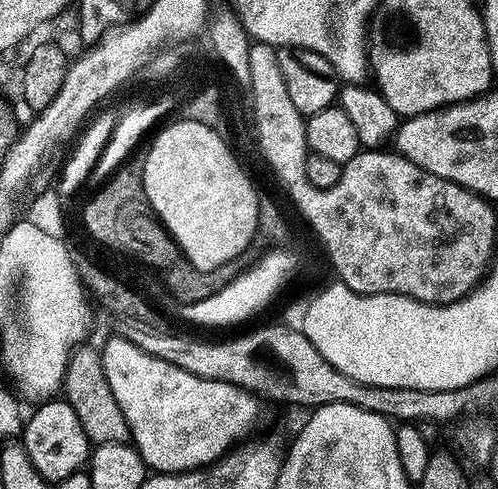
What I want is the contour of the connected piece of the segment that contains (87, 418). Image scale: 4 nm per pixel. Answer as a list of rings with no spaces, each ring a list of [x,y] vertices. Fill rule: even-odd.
[[[79,346],[70,355],[61,391],[72,410],[76,410],[76,418],[80,418],[80,426],[84,426],[84,434],[88,434],[91,445],[127,443],[131,439],[130,427],[124,418],[124,410],[120,410],[120,402],[116,402],[116,394],[112,394],[112,386],[108,386],[108,374],[104,374],[101,351],[97,347],[86,347]]]

